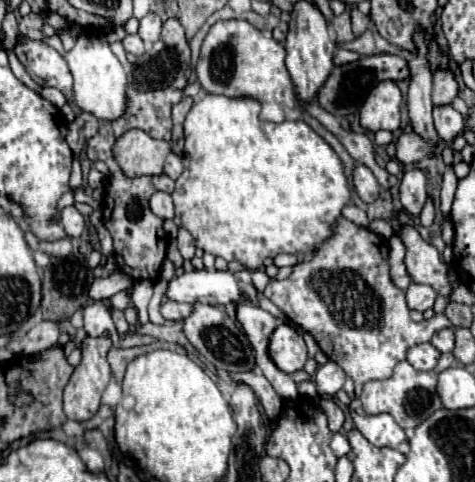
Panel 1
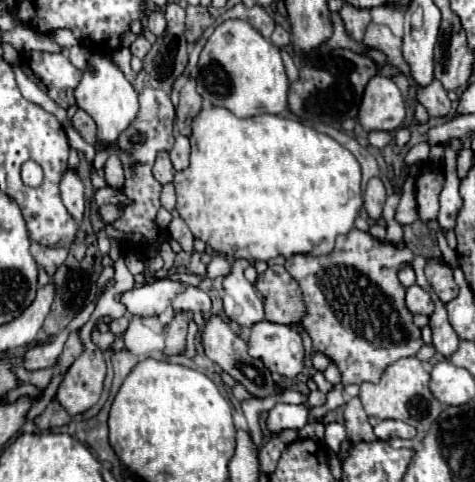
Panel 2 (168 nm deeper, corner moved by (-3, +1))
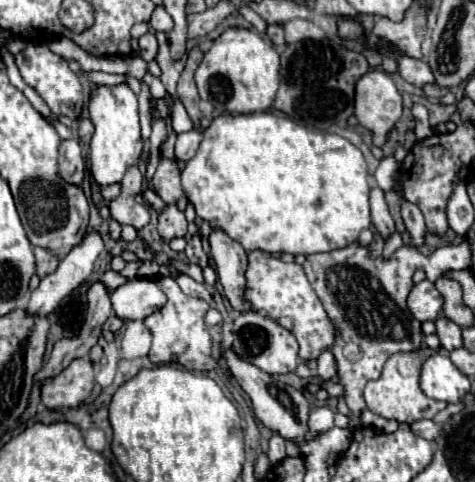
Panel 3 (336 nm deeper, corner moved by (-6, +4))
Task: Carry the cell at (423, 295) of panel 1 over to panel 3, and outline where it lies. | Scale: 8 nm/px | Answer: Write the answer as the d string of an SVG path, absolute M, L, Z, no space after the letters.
M422 280L420 284L414 284L414 288L408 294L408 308L412 316L420 322L424 320L436 320L442 314L442 296L434 288L430 280Z

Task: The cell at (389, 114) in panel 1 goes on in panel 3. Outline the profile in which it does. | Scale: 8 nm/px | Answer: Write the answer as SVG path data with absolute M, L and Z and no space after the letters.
M370 70L356 84L356 118L372 130L374 146L384 146L388 132L402 116L402 94L384 70Z

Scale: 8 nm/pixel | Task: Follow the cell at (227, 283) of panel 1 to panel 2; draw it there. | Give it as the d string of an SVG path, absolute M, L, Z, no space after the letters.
M157 279L153 283L145 283L125 291L121 295L121 303L131 317L153 317L161 315L169 309L169 303L185 289L185 285L175 283L171 279Z

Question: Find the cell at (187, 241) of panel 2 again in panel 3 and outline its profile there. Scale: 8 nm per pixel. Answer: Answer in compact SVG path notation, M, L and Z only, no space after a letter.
M170 204L166 206L166 210L158 216L158 232L160 236L168 242L170 238L180 238L186 234L186 218L184 218L184 212L180 212L176 208L176 204Z

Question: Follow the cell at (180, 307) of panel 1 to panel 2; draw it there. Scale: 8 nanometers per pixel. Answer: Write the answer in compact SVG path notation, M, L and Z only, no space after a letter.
M187 287L183 293L179 293L173 301L173 309L187 309L193 313L207 313L211 309L209 295L199 287Z

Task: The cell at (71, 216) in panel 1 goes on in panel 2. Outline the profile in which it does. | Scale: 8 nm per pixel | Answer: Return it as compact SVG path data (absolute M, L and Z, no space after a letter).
M67 169L61 175L59 187L61 187L61 199L63 199L65 207L67 207L67 211L77 221L81 221L83 209L85 209L85 199L83 199L83 183L79 179L79 173L75 169Z

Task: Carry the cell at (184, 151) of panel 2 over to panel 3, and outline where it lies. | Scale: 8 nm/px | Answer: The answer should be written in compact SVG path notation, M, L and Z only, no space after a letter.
M190 130L190 132L178 134L178 140L176 140L176 160L188 162L196 154L196 150L200 146L200 140L202 140L202 132L198 132L198 130Z

